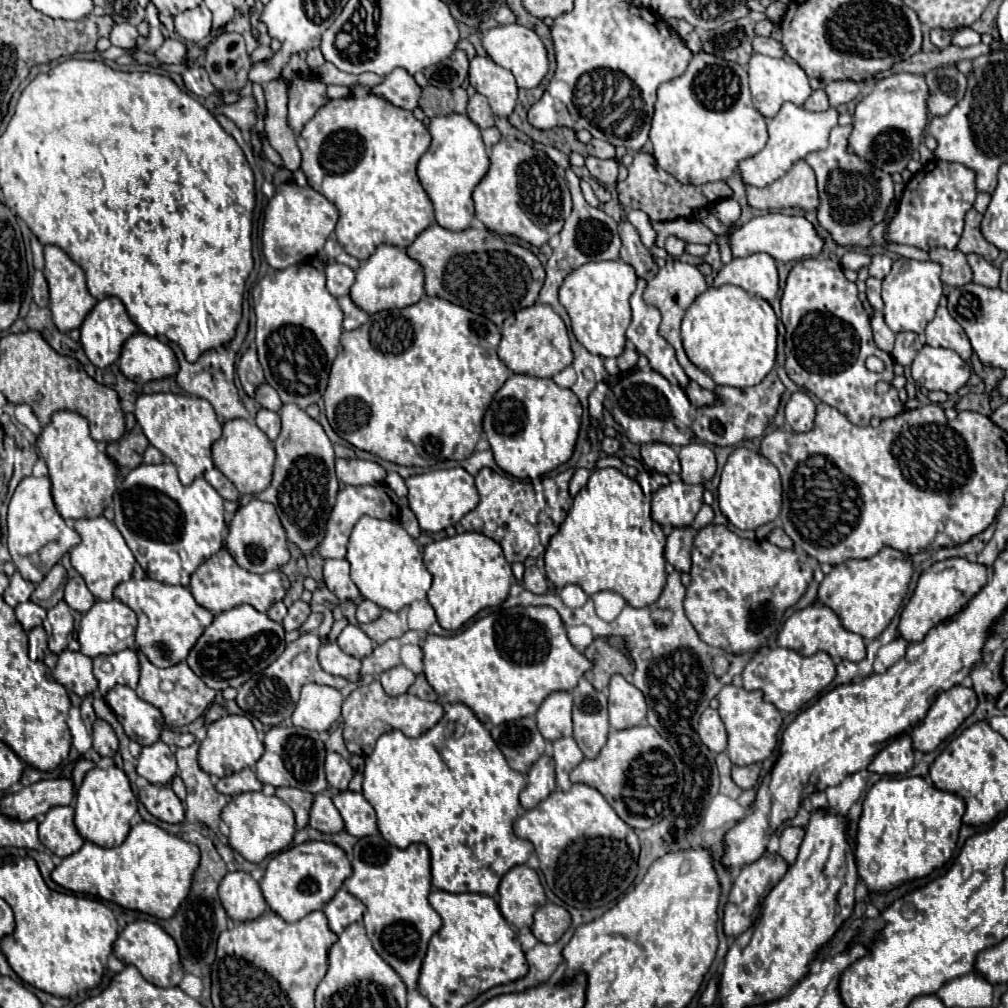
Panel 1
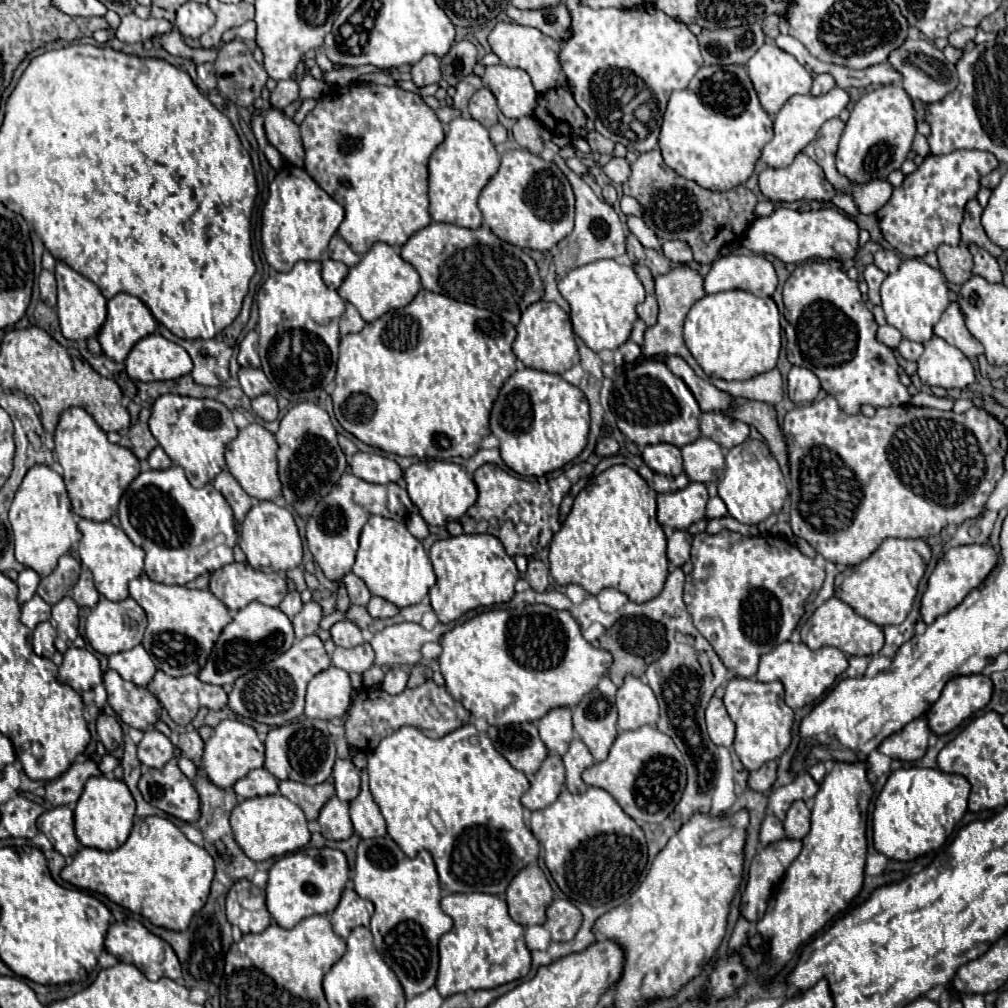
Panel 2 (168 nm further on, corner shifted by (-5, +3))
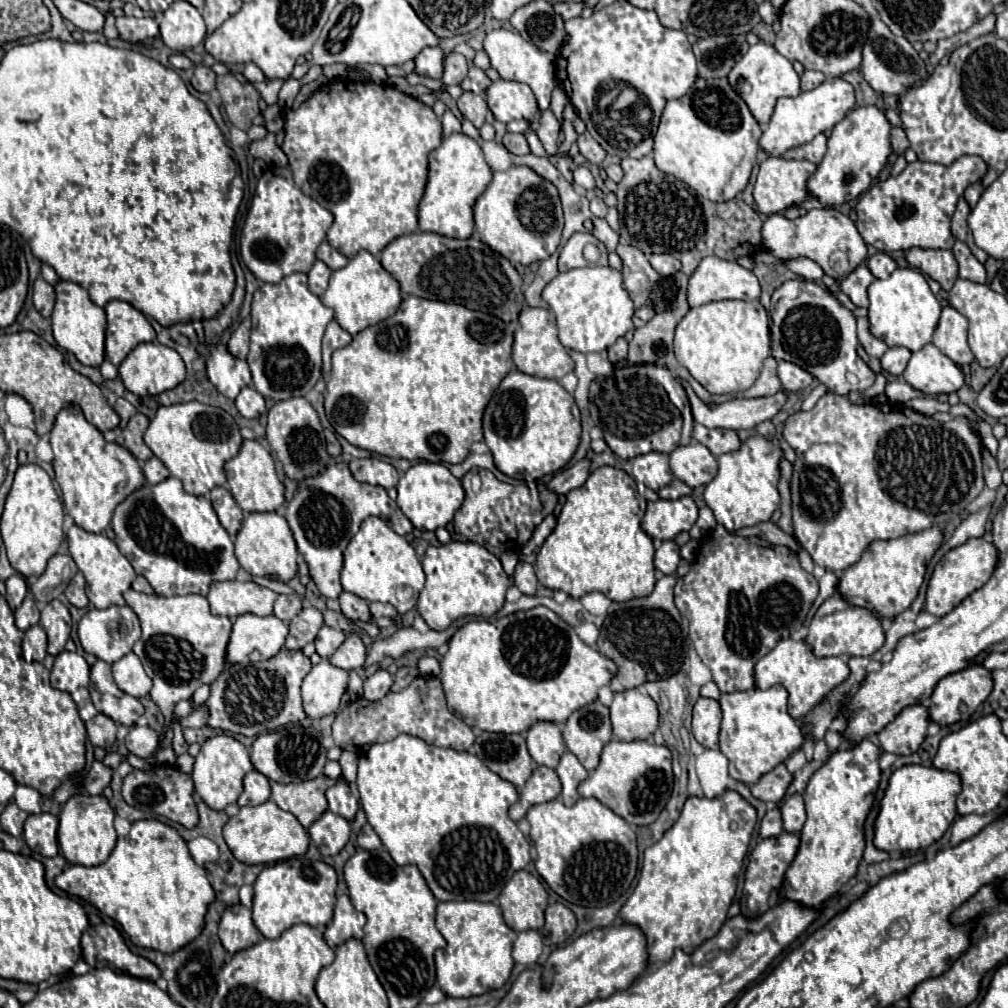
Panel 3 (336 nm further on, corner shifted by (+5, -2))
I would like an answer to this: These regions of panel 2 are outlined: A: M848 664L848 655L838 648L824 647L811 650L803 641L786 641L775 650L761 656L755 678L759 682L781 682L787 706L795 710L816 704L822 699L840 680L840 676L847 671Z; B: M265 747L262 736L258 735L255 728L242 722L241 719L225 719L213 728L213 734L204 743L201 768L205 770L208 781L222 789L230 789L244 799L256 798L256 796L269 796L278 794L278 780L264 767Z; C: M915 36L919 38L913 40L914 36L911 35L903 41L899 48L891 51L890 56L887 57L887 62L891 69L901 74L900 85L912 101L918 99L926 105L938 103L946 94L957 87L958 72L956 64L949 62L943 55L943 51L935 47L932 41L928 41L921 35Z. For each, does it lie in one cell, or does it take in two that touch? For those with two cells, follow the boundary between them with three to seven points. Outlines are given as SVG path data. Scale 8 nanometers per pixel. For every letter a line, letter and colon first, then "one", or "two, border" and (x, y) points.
A: one
B: two, border (263, 767), (251, 769), (233, 785), (232, 789)
C: one

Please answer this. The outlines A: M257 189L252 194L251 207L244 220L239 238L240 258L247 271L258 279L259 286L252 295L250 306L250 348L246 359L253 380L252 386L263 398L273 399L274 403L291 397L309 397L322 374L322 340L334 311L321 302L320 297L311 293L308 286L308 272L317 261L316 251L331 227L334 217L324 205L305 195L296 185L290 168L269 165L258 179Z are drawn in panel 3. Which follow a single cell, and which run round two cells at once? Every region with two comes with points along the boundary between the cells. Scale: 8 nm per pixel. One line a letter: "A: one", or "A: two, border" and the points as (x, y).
A: two, border (307, 274), (295, 271), (277, 282), (261, 283)

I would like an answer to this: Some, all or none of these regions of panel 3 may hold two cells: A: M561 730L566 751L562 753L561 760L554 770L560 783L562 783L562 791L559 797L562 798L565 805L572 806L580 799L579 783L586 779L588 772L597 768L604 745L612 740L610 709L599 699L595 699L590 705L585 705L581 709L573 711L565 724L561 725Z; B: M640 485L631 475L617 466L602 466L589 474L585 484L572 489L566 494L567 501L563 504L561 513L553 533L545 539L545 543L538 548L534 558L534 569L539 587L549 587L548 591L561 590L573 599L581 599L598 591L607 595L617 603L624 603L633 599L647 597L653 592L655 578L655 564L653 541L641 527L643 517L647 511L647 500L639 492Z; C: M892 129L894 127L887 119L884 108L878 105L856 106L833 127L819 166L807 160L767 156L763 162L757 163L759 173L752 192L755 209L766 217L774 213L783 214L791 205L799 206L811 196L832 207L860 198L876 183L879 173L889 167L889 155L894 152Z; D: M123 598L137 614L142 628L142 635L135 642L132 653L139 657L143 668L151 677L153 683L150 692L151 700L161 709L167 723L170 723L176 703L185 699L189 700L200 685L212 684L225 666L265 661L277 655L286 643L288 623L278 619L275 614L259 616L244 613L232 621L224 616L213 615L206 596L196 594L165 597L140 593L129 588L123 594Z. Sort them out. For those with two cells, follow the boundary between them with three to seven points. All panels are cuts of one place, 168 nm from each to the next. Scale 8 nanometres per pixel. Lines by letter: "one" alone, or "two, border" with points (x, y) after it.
A: two, border (566, 750), (568, 749), (588, 771)
B: one
C: two, border (817, 166), (806, 184), (806, 188), (812, 195)
D: two, border (233, 621), (224, 650), (224, 662), (226, 665)

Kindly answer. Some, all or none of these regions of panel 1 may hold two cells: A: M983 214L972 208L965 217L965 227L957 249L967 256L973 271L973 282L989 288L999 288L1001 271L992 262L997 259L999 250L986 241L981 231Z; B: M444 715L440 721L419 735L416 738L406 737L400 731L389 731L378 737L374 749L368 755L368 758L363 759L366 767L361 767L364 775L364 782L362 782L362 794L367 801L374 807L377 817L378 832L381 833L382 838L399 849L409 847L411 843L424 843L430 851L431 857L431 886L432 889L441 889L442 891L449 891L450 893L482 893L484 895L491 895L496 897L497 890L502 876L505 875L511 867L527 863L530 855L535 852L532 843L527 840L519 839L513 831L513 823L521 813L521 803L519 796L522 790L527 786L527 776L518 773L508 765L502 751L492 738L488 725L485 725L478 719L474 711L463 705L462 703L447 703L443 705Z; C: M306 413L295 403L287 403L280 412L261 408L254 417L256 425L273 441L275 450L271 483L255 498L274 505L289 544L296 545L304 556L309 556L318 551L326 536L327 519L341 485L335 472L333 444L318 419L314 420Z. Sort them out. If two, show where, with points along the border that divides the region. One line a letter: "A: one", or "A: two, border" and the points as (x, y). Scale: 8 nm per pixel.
A: two, border (966, 255), (973, 252), (991, 262)
B: one
C: two, border (279, 412), (280, 430), (273, 442)

